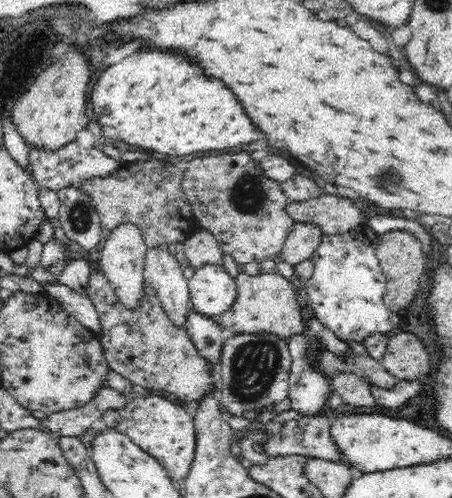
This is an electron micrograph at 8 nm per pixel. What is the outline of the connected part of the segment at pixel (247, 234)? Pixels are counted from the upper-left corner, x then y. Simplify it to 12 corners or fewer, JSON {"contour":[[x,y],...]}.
{"contour":[[248,154],[190,158],[198,226],[242,266],[294,225],[279,183]]}

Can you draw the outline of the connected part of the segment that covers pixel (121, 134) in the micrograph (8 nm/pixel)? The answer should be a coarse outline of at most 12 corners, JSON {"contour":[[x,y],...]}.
{"contour":[[136,52],[100,72],[108,136],[188,156],[258,132],[182,56]]}

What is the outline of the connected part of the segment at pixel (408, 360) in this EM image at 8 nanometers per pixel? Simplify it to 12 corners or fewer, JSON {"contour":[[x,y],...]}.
{"contour":[[410,333],[391,336],[382,367],[398,383],[432,370],[426,347]]}

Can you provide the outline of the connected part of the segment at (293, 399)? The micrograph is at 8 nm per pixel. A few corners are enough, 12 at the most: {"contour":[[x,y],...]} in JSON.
{"contour":[[309,337],[287,341],[290,409],[314,417],[332,394],[308,363]]}

